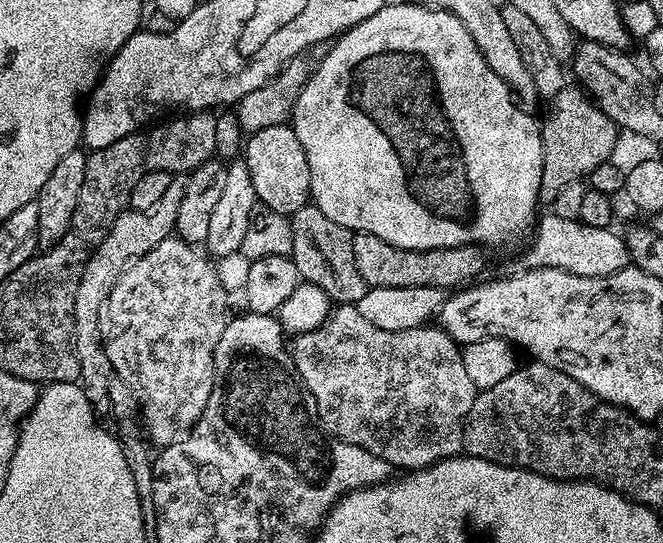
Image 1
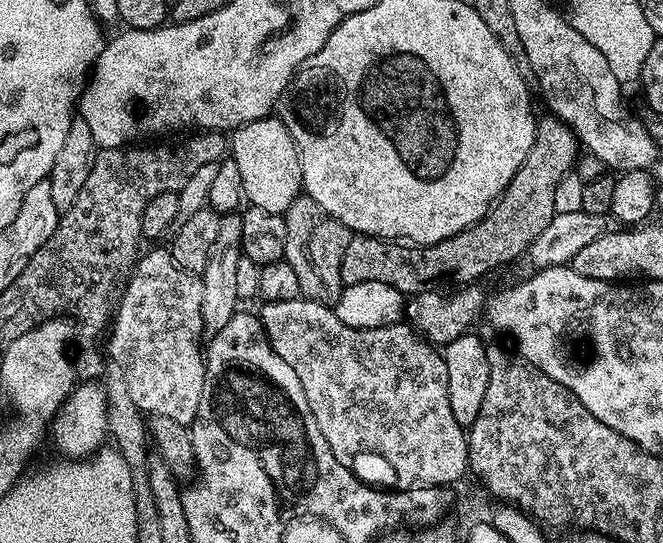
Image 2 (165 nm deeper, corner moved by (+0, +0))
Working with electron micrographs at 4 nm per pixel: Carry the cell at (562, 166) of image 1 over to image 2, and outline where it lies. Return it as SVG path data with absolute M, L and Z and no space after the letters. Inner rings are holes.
M551 114L537 119L534 146L530 146L528 161L504 187L499 200L488 209L477 224L454 234L437 244L405 246L382 236L353 235L346 254L342 254L342 282L345 286L358 282L386 282L405 294L419 294L435 285L439 276L449 276L460 286L480 282L487 272L522 257L531 244L550 225L556 215L554 194L565 175L576 167L582 145L567 124Z

